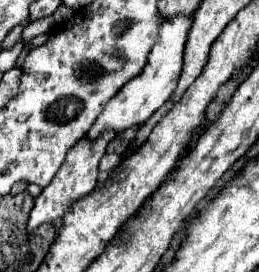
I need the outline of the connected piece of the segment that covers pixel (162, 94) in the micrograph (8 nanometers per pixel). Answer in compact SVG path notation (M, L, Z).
M176 16L172 20L166 20L160 26L158 42L154 44L144 70L134 80L130 80L130 84L124 84L122 90L114 98L110 98L110 102L106 104L102 114L96 118L96 122L88 130L86 138L96 140L96 136L106 130L122 132L132 126L140 126L170 98L170 94L176 90L176 82L182 72L182 52L184 52L184 42L186 42L190 24L192 24L192 18L186 20L184 16Z

